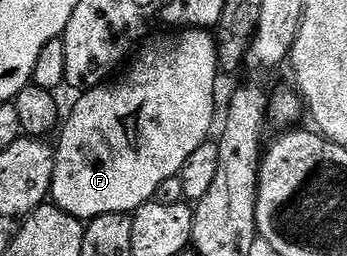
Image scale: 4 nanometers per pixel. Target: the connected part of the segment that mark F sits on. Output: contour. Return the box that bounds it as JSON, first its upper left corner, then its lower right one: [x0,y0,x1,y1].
[49,28,220,217]

